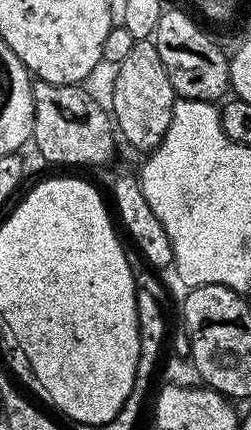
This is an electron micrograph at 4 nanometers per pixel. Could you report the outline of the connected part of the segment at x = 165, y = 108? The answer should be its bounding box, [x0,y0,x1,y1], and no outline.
[110,39,176,153]

